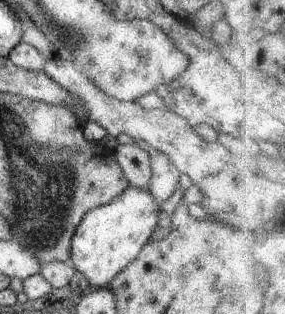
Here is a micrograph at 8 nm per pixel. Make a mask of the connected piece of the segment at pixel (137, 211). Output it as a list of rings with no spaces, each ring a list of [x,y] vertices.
[[[129,184],[116,198],[91,208],[82,217],[71,238],[70,264],[88,279],[88,289],[108,286],[118,271],[138,258],[142,247],[158,228],[161,203],[150,189]]]

